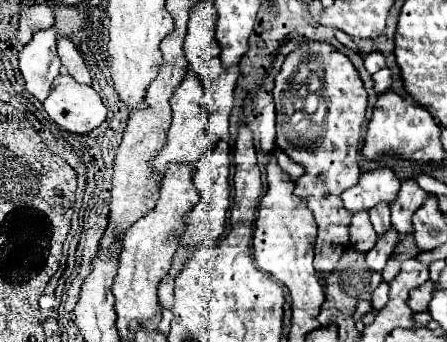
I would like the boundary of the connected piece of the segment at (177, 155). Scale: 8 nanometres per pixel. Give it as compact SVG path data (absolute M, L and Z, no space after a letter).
M188 67L186 77L182 79L178 89L170 97L170 105L172 105L172 125L168 129L168 141L162 147L162 151L158 153L158 157L152 161L158 179L162 179L164 169L170 161L174 161L174 163L188 163L188 161L198 163L200 155L210 147L208 111L204 105L204 89L202 89L202 81L198 81L198 75L190 67Z

